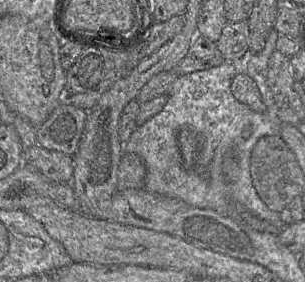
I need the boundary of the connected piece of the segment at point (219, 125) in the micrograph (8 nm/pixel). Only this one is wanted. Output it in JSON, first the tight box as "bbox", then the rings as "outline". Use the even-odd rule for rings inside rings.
{"bbox":[124,29,285,230],"outline":[[[273,29],[262,51],[252,54],[250,50],[237,62],[225,61],[223,64],[205,70],[179,75],[172,84],[168,101],[157,115],[143,125],[138,126],[130,139],[124,144],[124,153],[135,153],[145,162],[146,178],[144,188],[149,193],[179,198],[187,204],[210,208],[226,214],[230,202],[239,202],[257,217],[274,221],[280,230],[285,225],[280,219],[280,212],[270,210],[258,196],[247,171],[248,162],[242,158],[242,171],[237,181],[227,183],[222,171],[224,154],[235,149],[236,143],[244,143],[258,125],[254,112],[238,101],[231,91],[233,78],[241,71],[249,75],[257,84],[262,99],[267,107],[265,114],[270,120],[278,120],[277,107],[271,89],[267,84],[268,62],[276,50],[279,37]],[[181,128],[192,128],[200,136],[200,151],[193,169],[186,169],[177,143],[177,134]]]}

